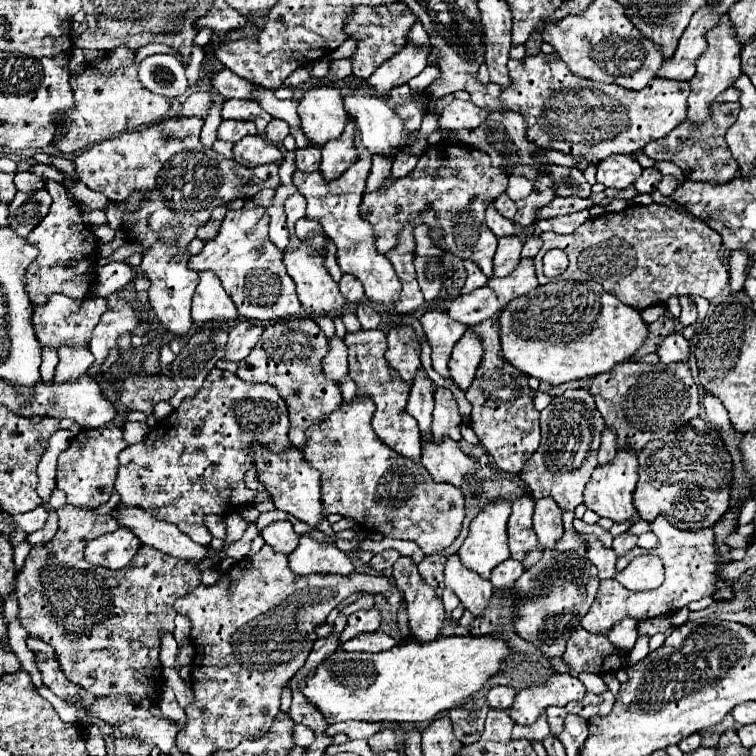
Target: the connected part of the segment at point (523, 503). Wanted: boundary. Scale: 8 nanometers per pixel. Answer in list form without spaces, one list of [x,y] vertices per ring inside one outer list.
[[[529,494],[521,496],[521,500],[513,500],[513,512],[509,516],[509,550],[515,560],[523,560],[523,556],[537,544],[531,524],[533,506],[535,500]]]

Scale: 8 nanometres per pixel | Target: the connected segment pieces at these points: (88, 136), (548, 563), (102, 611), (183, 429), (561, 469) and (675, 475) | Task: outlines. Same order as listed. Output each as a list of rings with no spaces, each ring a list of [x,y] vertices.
[[[117,46],[109,50],[99,62],[87,64],[85,70],[69,78],[69,84],[75,94],[75,106],[67,112],[53,116],[53,124],[63,128],[63,136],[53,140],[53,146],[65,154],[75,154],[77,150],[91,148],[99,140],[109,140],[121,132],[129,132],[147,124],[157,124],[169,112],[169,102],[161,96],[149,92],[137,76],[135,50]]]
[[[565,526],[555,548],[545,548],[539,562],[525,570],[517,584],[513,584],[517,596],[521,596],[521,608],[517,610],[517,620],[513,620],[513,632],[539,648],[545,656],[563,656],[565,644],[573,628],[581,622],[585,612],[589,612],[597,588],[597,568],[587,558],[585,542],[573,534],[573,526]]]
[[[66,504],[57,510],[59,527],[55,538],[45,544],[31,548],[23,570],[17,576],[17,596],[19,596],[19,620],[27,628],[31,636],[41,638],[43,642],[55,648],[55,658],[59,660],[65,676],[79,684],[81,688],[93,692],[97,698],[109,694],[129,694],[135,702],[141,698],[159,698],[163,676],[159,662],[159,634],[173,632],[175,624],[175,600],[177,596],[185,596],[185,592],[197,588],[201,584],[201,570],[197,568],[197,560],[177,560],[161,550],[141,546],[137,556],[127,568],[117,572],[93,566],[85,562],[83,550],[85,546],[105,534],[119,528],[117,520],[111,514],[99,516],[89,508]]]
[[[213,368],[207,374],[205,384],[195,398],[185,400],[173,414],[161,420],[157,428],[151,430],[143,442],[127,446],[119,454],[121,464],[117,472],[115,490],[121,494],[121,504],[139,506],[145,512],[157,516],[159,520],[173,522],[191,540],[195,540],[197,544],[209,546],[213,536],[205,528],[203,516],[205,514],[227,516],[231,512],[239,512],[241,508],[249,506],[253,498],[257,496],[257,492],[249,490],[243,484],[245,472],[253,466],[251,454],[249,454],[251,444],[259,442],[269,452],[283,452],[289,446],[287,430],[289,430],[287,406],[275,386],[251,384],[251,382],[239,380],[231,372]]]
[[[567,390],[541,410],[541,444],[521,470],[521,480],[539,500],[553,496],[563,510],[575,510],[583,502],[585,484],[597,466],[597,450],[605,422],[587,390]]]
[[[695,416],[693,420],[689,420],[689,424],[677,428],[677,432],[671,432],[661,440],[649,442],[639,452],[639,482],[633,496],[633,506],[637,508],[639,516],[645,522],[653,522],[659,514],[665,514],[667,520],[681,530],[707,528],[713,526],[721,518],[721,514],[725,514],[729,508],[731,480],[733,480],[733,462],[719,430],[713,428],[713,424],[705,422],[701,416]]]

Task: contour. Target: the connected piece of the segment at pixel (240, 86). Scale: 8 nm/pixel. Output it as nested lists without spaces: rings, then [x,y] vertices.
[[[227,68],[213,72],[211,86],[225,98],[253,98],[253,90],[255,90],[255,84],[251,84],[245,78],[239,78]]]

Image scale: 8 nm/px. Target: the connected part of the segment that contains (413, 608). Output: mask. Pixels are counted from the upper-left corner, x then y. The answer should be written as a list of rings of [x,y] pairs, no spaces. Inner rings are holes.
[[[403,556],[393,564],[393,578],[407,600],[407,614],[413,638],[417,642],[435,640],[445,620],[441,598],[429,584],[423,582],[411,558]]]

